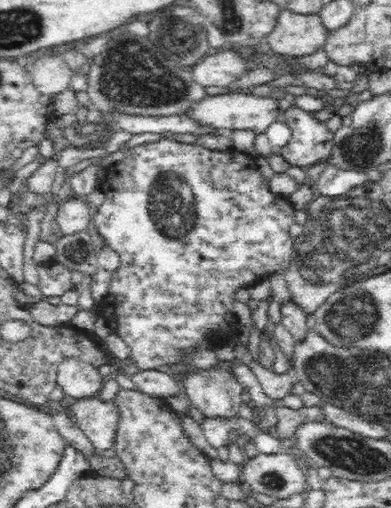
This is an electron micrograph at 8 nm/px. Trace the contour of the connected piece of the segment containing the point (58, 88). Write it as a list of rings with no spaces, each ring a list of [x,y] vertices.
[[[43,57],[29,69],[35,91],[53,101],[71,88],[74,71],[61,57]]]

